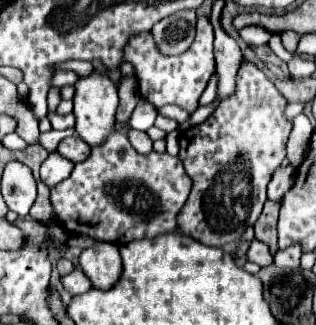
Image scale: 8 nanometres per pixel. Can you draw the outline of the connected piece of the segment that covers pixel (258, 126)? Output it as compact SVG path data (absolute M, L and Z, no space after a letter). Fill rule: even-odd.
M245 62L237 74L237 90L233 92L233 98L227 98L221 102L221 106L203 122L197 126L187 128L181 132L181 150L179 156L183 160L185 172L193 180L193 190L183 206L177 222L179 230L207 246L227 248L235 244L247 226L253 226L263 210L263 204L267 200L267 184L273 176L273 172L281 166L285 160L285 144L287 136L293 128L293 122L285 118L287 100L283 94L275 88L275 84L251 62Z

